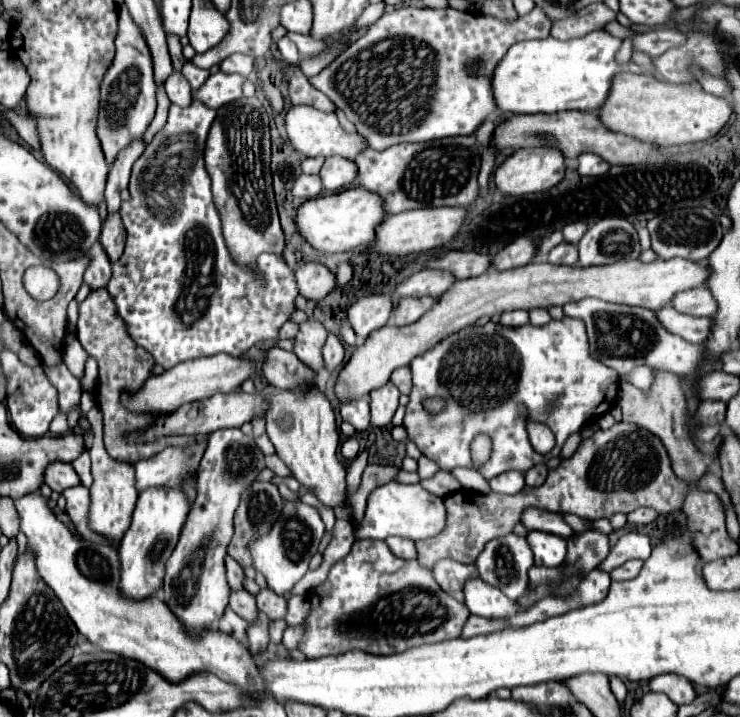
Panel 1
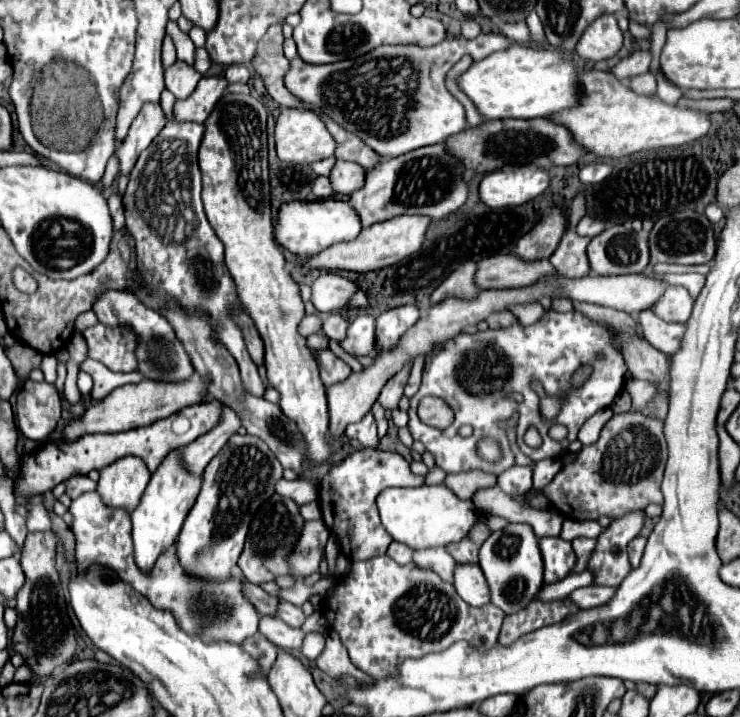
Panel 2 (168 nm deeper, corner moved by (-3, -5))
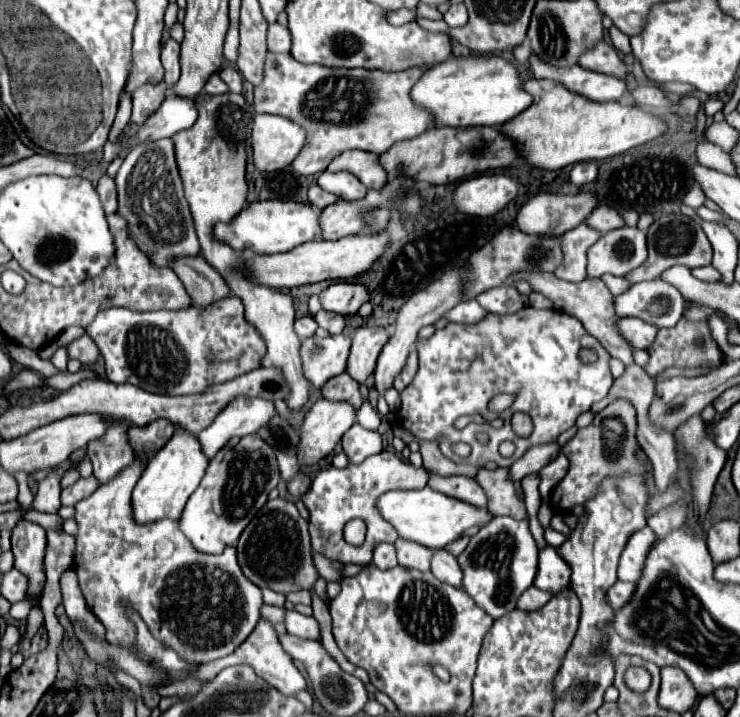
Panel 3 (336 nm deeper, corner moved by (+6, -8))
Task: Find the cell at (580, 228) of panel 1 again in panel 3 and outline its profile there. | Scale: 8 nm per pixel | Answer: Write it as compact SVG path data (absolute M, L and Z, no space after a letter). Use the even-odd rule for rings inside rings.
M599 206L599 208L595 208L595 210L587 216L585 224L591 226L591 228L595 228L595 230L599 230L601 234L605 234L605 232L609 232L609 230L613 230L613 228L621 228L625 222L623 222L623 218L617 214L617 210L607 208L607 206Z

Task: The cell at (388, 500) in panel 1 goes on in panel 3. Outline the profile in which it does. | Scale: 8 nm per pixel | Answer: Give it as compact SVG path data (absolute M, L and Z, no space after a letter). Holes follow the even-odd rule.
M429 486L423 490L385 492L377 500L377 510L403 540L423 544L431 550L439 550L461 536L475 536L491 520L491 514L485 508L473 508L471 504L461 504L461 500L449 500L449 496L433 492Z

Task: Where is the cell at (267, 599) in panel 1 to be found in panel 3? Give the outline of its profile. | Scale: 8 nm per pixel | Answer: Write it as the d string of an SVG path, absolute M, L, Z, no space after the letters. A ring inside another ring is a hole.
M287 610L285 614L285 626L289 634L303 636L303 638L319 638L319 624L315 622L313 616L303 616L297 610Z

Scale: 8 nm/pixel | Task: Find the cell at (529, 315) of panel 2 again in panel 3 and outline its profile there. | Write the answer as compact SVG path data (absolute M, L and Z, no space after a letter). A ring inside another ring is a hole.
M499 286L483 292L475 298L491 314L509 314L517 312L521 306L527 306L527 298L517 292L515 286Z

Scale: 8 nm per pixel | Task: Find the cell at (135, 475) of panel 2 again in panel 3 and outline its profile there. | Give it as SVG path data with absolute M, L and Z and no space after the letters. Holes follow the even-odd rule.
M121 424L121 428L113 428L109 436L95 440L87 448L93 464L93 476L99 484L107 484L121 470L133 464L133 452L129 452L129 444L125 444L125 428L125 424Z

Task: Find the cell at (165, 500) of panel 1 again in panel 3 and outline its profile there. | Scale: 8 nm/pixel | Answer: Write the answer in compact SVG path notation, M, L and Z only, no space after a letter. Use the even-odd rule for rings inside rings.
M189 432L185 436L173 436L153 460L145 466L135 490L133 490L133 516L137 524L153 524L163 518L177 520L189 500L189 496L199 486L205 468L209 460L201 452L201 444L197 444L197 438Z

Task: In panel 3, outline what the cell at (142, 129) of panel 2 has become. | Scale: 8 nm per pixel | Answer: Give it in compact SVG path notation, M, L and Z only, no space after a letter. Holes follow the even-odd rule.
M157 84L153 88L139 88L133 94L133 114L131 114L131 124L133 126L143 126L143 122L157 112L161 102L167 96L165 84Z

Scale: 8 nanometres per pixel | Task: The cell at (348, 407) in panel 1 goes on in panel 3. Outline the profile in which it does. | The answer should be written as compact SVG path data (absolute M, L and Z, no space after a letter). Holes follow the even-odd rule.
M353 424L345 434L343 434L343 450L349 456L349 462L359 464L367 456L373 456L381 452L381 436L375 430L367 430L359 424Z

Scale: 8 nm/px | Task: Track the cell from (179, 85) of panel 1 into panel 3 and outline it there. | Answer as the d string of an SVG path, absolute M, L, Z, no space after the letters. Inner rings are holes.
M169 38L165 44L163 44L163 52L161 52L161 62L163 62L163 68L165 68L165 84L167 88L173 88L175 82L179 80L179 44Z

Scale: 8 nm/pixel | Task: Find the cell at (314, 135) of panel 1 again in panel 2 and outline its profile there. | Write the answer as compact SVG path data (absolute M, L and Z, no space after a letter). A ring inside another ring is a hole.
M282 109L278 119L276 119L276 129L274 129L274 139L276 139L276 155L280 161L290 161L290 163L314 163L324 157L334 155L334 139L328 133L324 121L306 109Z

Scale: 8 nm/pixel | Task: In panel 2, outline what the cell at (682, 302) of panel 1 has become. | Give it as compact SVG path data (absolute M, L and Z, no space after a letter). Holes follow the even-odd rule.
M668 285L666 293L658 299L658 305L654 305L654 313L662 317L664 321L674 321L674 323L686 323L690 313L692 313L692 297L684 287Z

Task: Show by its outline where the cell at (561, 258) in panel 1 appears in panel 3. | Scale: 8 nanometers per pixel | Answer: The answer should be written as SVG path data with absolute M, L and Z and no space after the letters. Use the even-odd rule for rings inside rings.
M585 222L579 224L577 228L565 232L561 236L561 252L563 252L563 262L555 268L555 276L569 280L569 282L579 282L587 278L585 270L585 252L589 246L597 242L601 234L593 228L589 228Z

